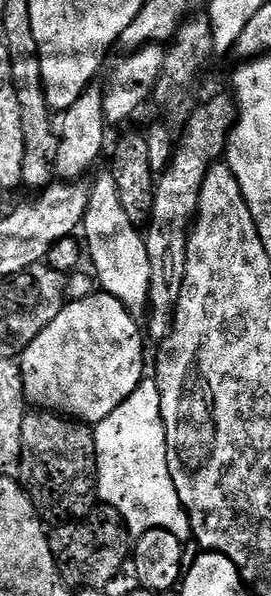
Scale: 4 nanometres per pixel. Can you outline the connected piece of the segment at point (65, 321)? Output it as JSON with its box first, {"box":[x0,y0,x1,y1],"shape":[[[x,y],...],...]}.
{"box":[19,293,146,423],"shape":[[[94,293],[66,302],[59,317],[55,317],[55,321],[51,321],[51,325],[47,325],[47,329],[43,329],[19,357],[26,400],[34,408],[61,412],[83,423],[102,423],[146,378],[144,342],[142,324],[122,303],[115,301],[115,297]]]}

